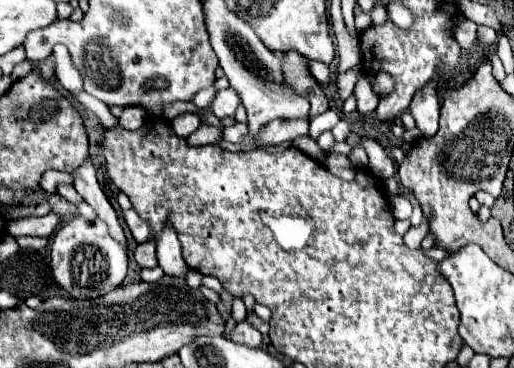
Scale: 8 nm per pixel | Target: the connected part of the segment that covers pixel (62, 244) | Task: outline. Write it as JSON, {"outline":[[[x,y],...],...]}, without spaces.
{"outline":[[[82,215],[72,217],[68,221],[64,221],[60,225],[60,229],[52,235],[52,247],[50,247],[50,273],[52,279],[72,297],[72,299],[98,299],[114,289],[118,289],[126,277],[128,271],[128,257],[126,251],[122,251],[122,247],[118,247],[118,243],[114,243],[114,239],[110,239],[110,233],[106,231],[106,223],[102,223],[100,219],[92,223],[88,223]]]}

